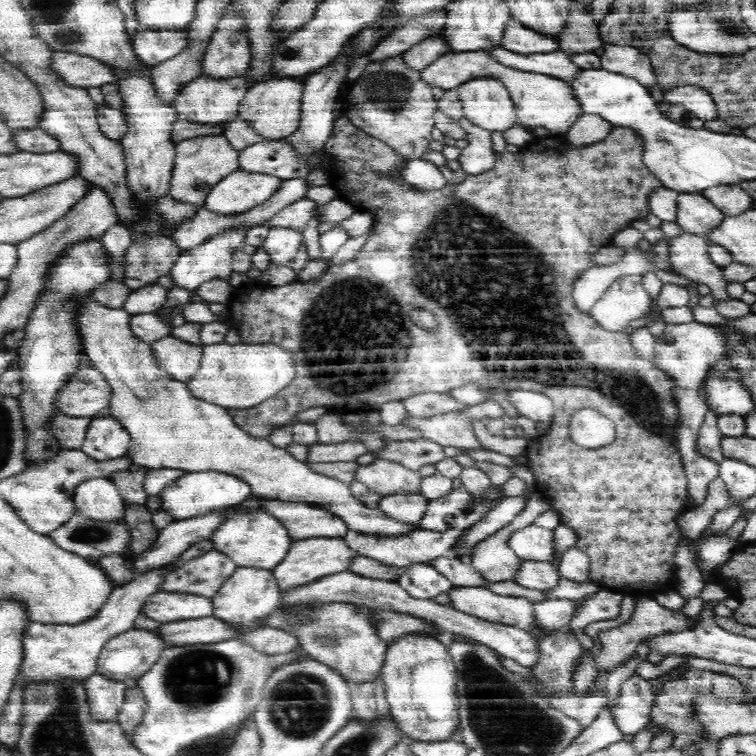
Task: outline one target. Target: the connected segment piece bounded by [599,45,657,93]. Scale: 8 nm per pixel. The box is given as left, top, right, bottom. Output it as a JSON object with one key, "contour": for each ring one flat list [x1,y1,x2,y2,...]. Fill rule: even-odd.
{"contour":[[606,46,606,50,599,56,601,68,611,73,618,73,635,78,638,82,652,92,656,86,656,74,654,74,651,60,638,50,630,46]]}

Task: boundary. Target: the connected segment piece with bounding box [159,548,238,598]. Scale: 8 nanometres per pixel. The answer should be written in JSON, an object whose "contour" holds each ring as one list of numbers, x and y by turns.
{"contour":[[213,548,169,572,162,586,159,586,160,591,212,598,237,568,230,557]]}

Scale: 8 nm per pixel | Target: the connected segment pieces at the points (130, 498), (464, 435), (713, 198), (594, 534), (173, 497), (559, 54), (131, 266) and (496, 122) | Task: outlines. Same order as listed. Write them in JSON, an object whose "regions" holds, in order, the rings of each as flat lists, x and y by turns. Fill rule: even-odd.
{"regions":[[[130,465,128,470,118,470,108,478,118,487,119,493,125,504,146,505,149,494,144,489,144,478,150,472,149,467]],[[486,400,482,404,468,406,462,412,448,412,424,419,408,418,403,425,419,430,422,438,440,446,474,450,482,446,472,428,472,422,484,418,501,418,505,415,498,402]],[[739,185,712,186,698,193,720,209,724,216,728,217,744,214,746,210,753,208,755,201]],[[343,112,342,116,334,124,332,135,325,145,325,154,330,157,330,166,325,170,329,177,329,185,337,191,338,198,344,199,354,208,366,208,366,211,374,215,374,226,368,233,368,240,362,250,355,258,344,262,342,266,330,265,323,276,311,282,293,281,283,286,257,285,248,282,236,291,233,298,227,303,229,309,228,317,231,326,238,330,242,344,276,344,296,354,296,380,282,388,276,395,270,396,260,402,260,405,251,408,226,409,230,412,235,423,242,427,248,434,255,438,266,438,280,426,288,424,290,420,308,408,326,406,344,412,344,410,368,410,376,411,382,408,386,402,402,400,414,394,424,392,448,393,459,386,466,386,470,382,480,382,488,385,491,389,500,390,533,390,549,396,556,404,556,420,550,422,550,426,542,436,531,439,531,446,525,451,523,458,526,466,533,472,535,482,534,492,541,498,545,498,551,504,551,508,559,514,560,524,572,528,577,533,575,548,585,552,589,558,589,580,597,582,602,588,615,590,622,594,638,592,644,588,653,589,655,585,665,584,667,581,675,580,676,548,682,542,692,542,692,539,682,534,681,518,684,512,695,506,691,504,688,496,687,476,683,469,683,462,677,448,677,433,680,430,679,407,674,400,674,388,676,381,670,375,664,373,654,360,646,360,640,356,632,346,629,332,624,330,604,330,588,311,580,311,575,306,574,298,571,298,572,287,580,274,586,273,596,266,595,254,600,249,611,244,611,238,620,230,630,226,632,221,646,219,650,213,649,197,660,188,662,181,644,167,643,152,644,139,640,139,639,132,632,131,630,127,614,127,614,130,600,142,590,146,573,148,564,135,548,134,546,137,535,136,531,143,522,147,517,154,502,152,495,154,496,164,494,168,483,174,468,175,466,180,460,183,448,182,441,190,412,191,412,187,399,181,399,173,410,159,406,159,396,153,394,149,384,142,365,134,360,128,354,127,350,119],[414,308,424,308,440,320,438,328,434,332,424,330,420,326,414,326,410,320,410,312],[496,368,504,368,506,374,494,374],[394,376,400,378,412,378,414,382,420,380,420,384,368,384,368,382,392,382],[592,408,610,419,615,426,614,442,608,446,586,447,571,439,570,422,571,417,580,409]],[[206,470,187,472,174,482,168,482,159,496,160,509,164,509,174,520,184,520,238,506,250,496,250,487,246,481,234,475]],[[502,45,492,49,482,50,486,54,494,54,504,66,515,67,518,70,536,72,538,74,551,75,569,82,578,73,580,68,576,66,568,54,562,50,549,52,548,54,518,54,505,49]],[[168,236,146,238,146,240,134,238,134,240,131,240,130,248,126,250,126,256,124,256,127,270,122,282,126,283,126,286,133,290,145,287,148,284,154,284,160,277,170,275,174,264,178,261,182,252,180,247,176,245,176,241]],[[496,77,473,78,457,87,464,117,482,130,502,133,517,125,514,102]]]}

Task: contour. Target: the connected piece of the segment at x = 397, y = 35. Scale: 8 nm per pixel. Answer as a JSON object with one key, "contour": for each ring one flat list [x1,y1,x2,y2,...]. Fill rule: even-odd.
{"contour":[[441,10,432,11,428,16,414,18,402,29,395,30,391,37,376,45,370,54,370,61,400,56,405,50,422,42,425,38,435,36,446,26,448,15]]}

